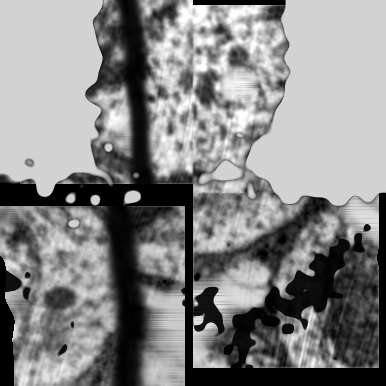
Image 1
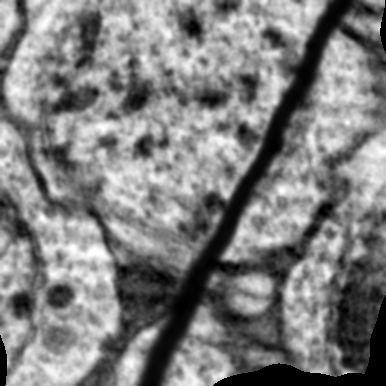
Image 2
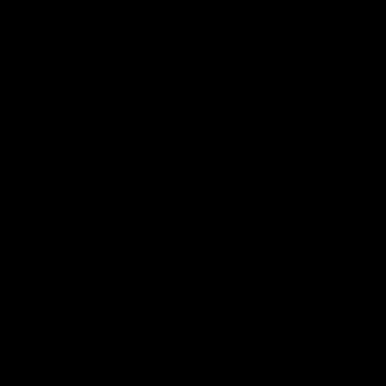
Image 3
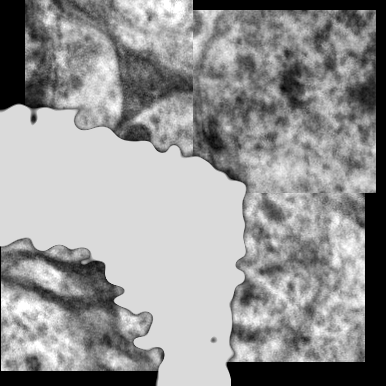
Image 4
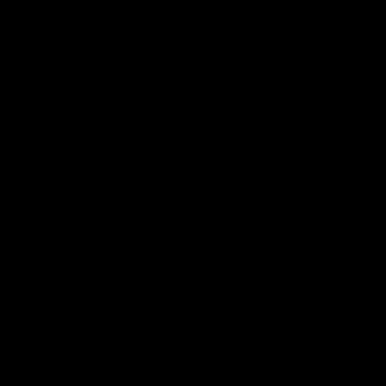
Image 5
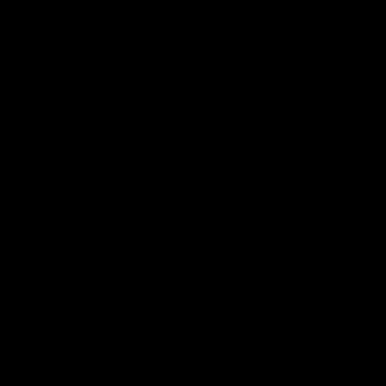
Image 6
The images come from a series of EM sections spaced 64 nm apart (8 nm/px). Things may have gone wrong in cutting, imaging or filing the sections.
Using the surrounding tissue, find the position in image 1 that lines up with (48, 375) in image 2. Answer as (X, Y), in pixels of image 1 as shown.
(42, 379)

